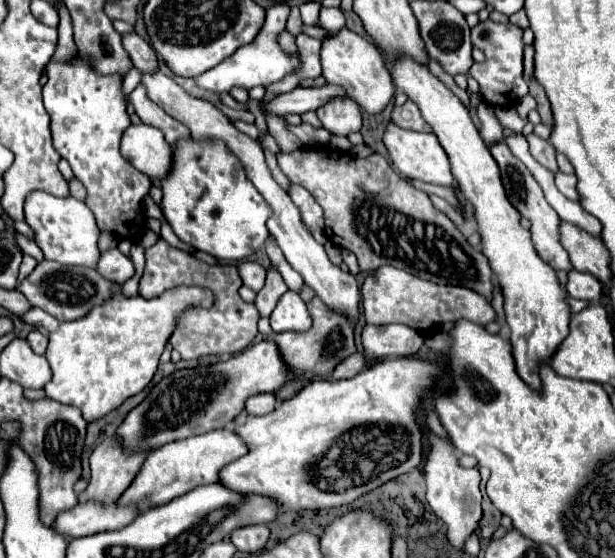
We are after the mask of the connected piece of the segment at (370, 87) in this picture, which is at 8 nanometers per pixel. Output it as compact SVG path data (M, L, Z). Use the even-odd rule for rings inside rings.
M345 27L333 37L323 39L321 65L323 65L323 77L327 79L327 83L343 87L345 93L353 97L369 115L383 113L395 95L393 79L385 67L385 61L377 53L377 47L369 39L363 39Z

